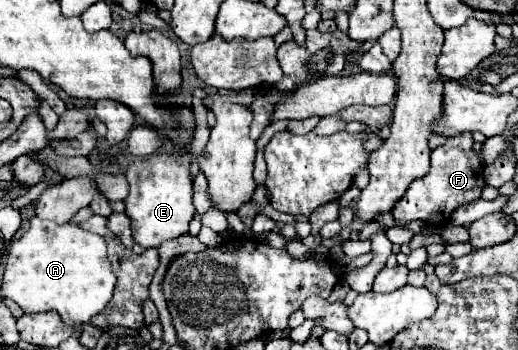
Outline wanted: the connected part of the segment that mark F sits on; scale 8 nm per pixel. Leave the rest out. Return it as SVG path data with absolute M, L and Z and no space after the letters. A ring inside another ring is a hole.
M460 133L456 137L450 137L444 145L432 151L430 173L416 179L412 187L408 187L408 195L404 195L394 205L392 215L400 225L414 221L414 219L422 219L432 225L442 225L438 221L446 219L456 207L478 199L482 185L484 185L482 163L480 163L478 153L474 151L474 139L470 133Z

